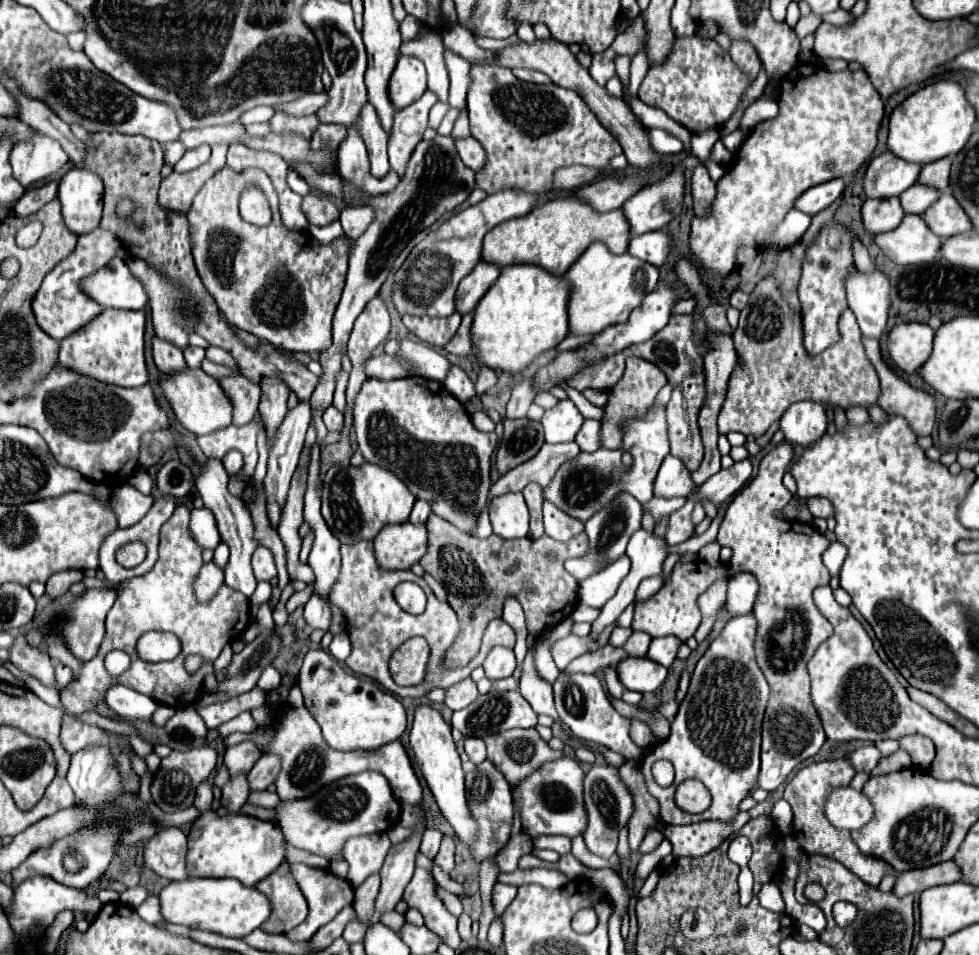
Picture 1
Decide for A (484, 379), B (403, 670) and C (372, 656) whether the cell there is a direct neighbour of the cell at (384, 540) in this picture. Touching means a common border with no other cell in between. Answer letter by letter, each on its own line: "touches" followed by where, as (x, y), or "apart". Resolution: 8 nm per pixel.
A: apart
B: apart
C: touches (382, 566)

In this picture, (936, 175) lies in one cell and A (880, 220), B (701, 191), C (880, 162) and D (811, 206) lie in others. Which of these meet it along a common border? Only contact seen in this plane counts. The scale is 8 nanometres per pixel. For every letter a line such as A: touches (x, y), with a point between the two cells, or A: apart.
A: apart
B: apart
C: touches (920, 173)
D: apart

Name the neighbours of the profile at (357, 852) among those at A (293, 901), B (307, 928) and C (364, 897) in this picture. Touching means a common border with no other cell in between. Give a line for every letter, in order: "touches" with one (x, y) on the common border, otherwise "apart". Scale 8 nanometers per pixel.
A: apart
B: touches (350, 882)
C: touches (365, 878)

